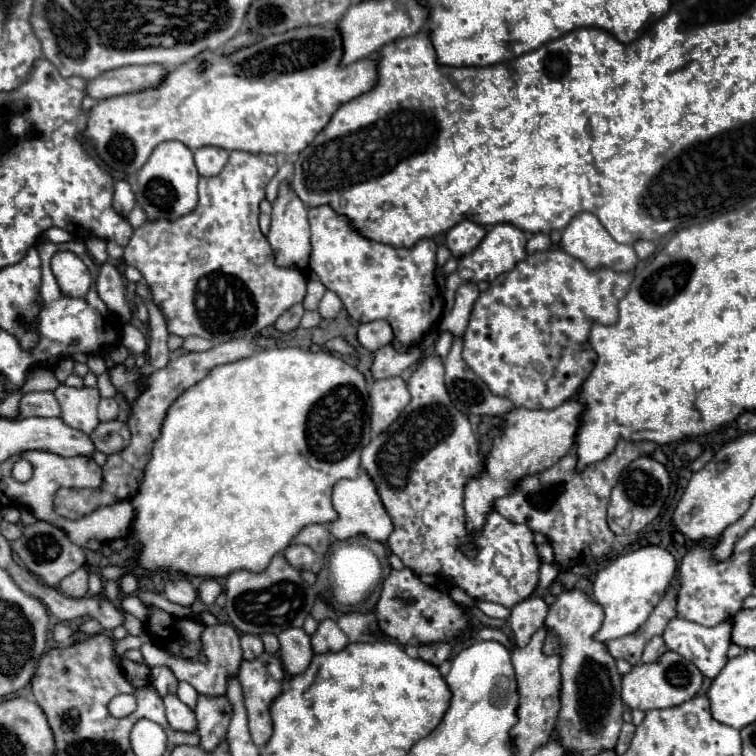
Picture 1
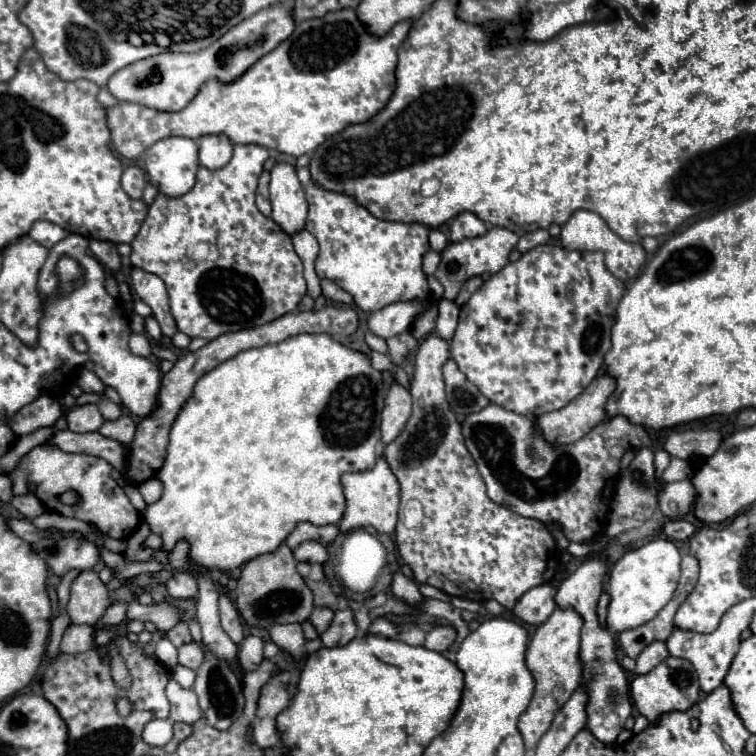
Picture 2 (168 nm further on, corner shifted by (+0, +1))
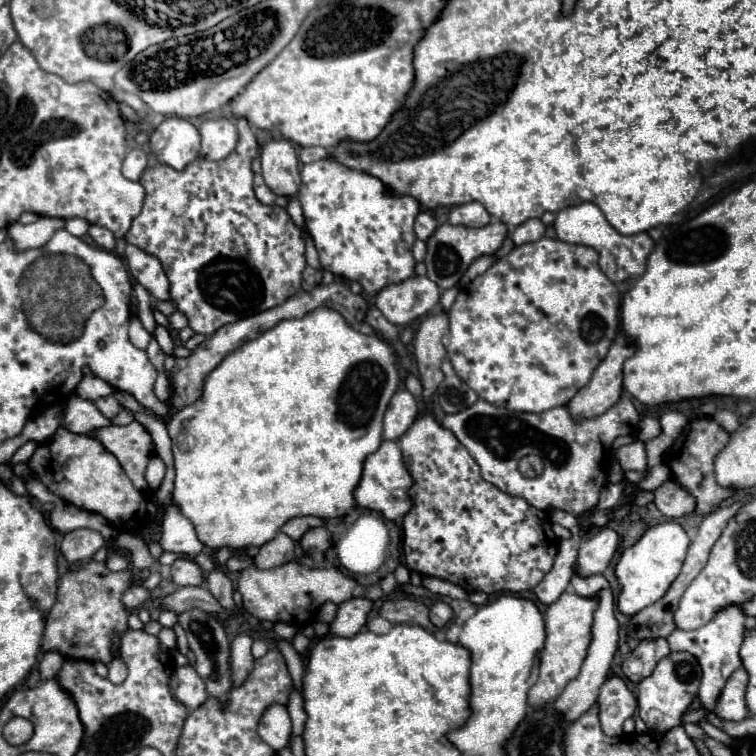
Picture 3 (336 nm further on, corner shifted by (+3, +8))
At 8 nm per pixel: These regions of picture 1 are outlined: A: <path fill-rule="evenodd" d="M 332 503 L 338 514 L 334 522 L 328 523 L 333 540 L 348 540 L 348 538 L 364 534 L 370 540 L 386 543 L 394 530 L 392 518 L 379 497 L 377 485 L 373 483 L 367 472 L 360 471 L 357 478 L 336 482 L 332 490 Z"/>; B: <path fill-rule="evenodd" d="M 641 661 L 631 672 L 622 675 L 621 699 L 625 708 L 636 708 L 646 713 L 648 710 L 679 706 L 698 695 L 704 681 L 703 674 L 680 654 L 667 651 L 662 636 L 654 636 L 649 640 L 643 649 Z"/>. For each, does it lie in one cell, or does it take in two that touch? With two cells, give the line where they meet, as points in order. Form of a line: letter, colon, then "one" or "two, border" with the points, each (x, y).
A: one
B: two, border (668, 651), (665, 651), (652, 662), (642, 663)

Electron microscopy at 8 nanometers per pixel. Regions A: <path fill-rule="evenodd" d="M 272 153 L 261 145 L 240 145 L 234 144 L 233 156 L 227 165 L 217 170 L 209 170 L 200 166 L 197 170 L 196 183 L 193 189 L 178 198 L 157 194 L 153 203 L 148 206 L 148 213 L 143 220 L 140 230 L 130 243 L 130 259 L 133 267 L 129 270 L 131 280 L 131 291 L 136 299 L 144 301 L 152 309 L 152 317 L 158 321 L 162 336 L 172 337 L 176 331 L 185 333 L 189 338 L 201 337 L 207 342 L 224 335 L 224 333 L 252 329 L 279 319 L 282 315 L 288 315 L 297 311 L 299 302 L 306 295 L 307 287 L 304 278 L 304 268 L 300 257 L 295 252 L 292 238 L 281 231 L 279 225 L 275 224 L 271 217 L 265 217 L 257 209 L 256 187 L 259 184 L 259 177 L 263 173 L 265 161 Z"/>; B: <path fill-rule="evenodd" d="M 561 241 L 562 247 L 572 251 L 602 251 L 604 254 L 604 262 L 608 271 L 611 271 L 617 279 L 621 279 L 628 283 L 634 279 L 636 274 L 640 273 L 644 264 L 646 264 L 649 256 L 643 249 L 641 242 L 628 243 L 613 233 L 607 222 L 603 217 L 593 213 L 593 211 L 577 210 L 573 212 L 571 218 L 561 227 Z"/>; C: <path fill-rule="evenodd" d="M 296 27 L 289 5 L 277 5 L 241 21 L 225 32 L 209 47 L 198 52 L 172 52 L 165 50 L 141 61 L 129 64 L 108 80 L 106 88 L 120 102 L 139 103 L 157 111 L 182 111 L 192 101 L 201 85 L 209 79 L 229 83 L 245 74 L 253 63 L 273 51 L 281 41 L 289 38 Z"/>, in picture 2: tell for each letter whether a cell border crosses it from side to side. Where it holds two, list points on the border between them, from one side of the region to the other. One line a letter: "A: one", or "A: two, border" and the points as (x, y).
A: two, border (133, 266), (152, 272), (162, 280), (167, 294), (169, 311), (178, 330)
B: one
C: one

